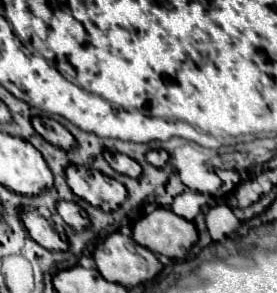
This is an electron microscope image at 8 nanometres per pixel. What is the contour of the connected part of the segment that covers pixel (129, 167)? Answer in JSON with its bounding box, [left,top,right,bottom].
[104,150,142,178]

